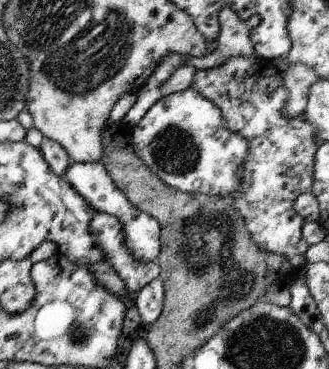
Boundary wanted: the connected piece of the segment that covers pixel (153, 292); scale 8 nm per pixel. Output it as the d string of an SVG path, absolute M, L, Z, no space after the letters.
M155 276L142 290L139 290L134 305L144 325L151 325L161 315L164 306L164 283Z

